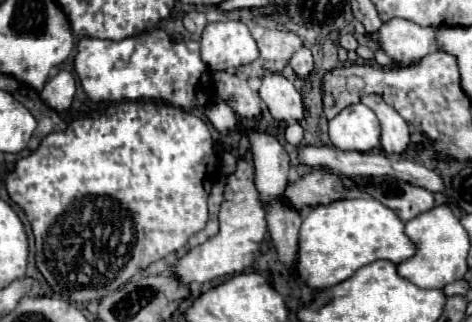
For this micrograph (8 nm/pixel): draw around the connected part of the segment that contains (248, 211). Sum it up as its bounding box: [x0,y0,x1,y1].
[173,160,267,284]

